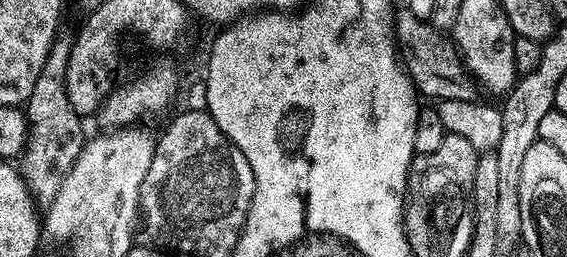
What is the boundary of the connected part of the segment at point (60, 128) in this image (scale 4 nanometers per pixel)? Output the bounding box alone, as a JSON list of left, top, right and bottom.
[20,34,84,206]

